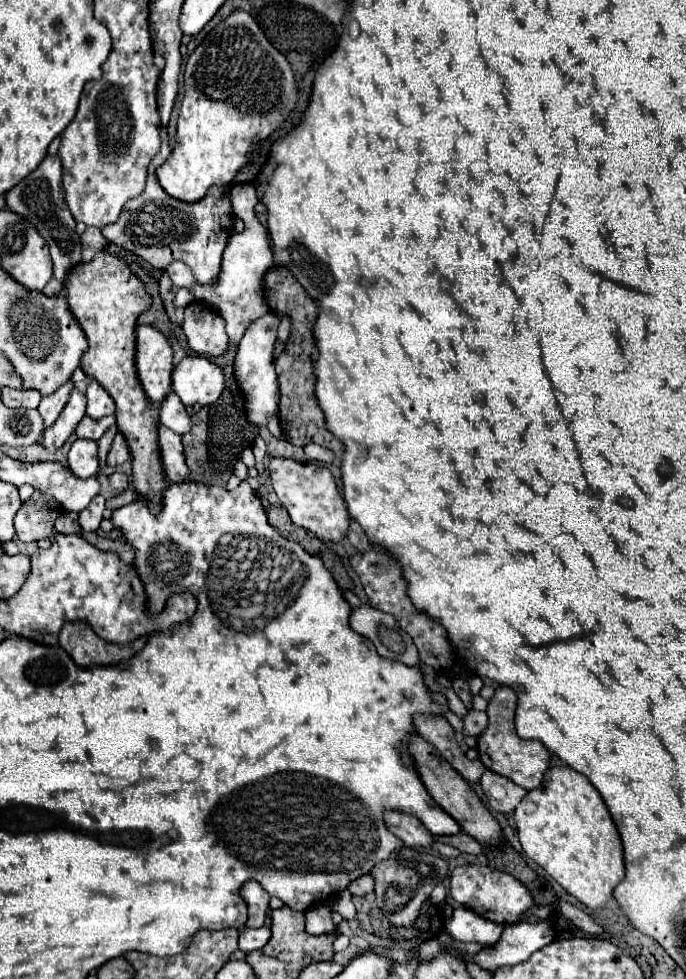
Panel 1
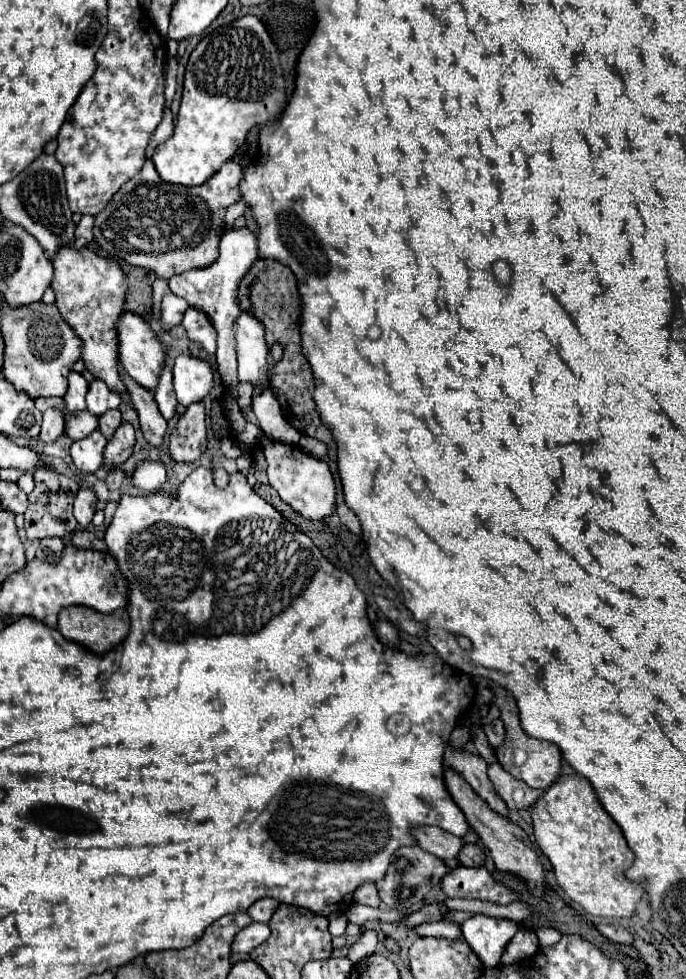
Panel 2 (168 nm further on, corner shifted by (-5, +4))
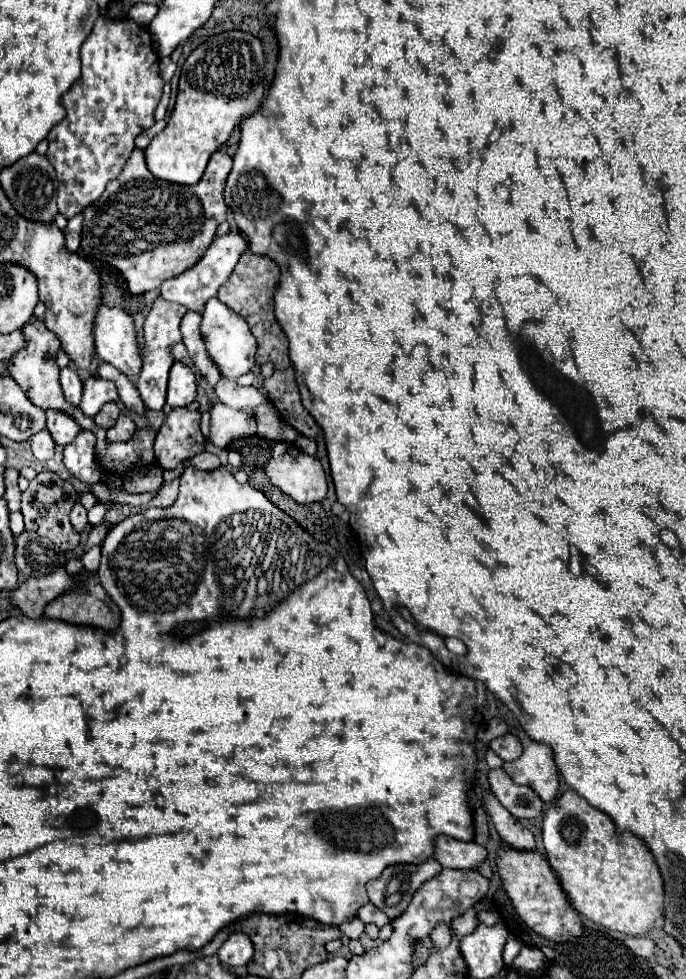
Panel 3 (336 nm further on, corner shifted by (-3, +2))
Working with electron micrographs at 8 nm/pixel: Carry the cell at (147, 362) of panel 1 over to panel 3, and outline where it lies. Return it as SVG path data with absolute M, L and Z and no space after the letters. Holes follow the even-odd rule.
M101 306L95 320L97 356L113 364L133 382L141 374L141 348L133 318L121 308Z

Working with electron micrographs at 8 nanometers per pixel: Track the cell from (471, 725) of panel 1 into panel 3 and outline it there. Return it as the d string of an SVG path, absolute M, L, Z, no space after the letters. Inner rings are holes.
M503 734L495 740L491 740L489 744L493 748L493 752L501 758L501 760L515 760L521 756L521 742L513 736L513 734Z

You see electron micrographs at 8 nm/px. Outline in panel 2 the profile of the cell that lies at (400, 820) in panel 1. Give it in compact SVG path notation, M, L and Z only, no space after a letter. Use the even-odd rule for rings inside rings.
M419 826L413 830L413 836L423 850L435 854L441 860L457 858L459 850L465 846L463 838L457 838L435 826Z

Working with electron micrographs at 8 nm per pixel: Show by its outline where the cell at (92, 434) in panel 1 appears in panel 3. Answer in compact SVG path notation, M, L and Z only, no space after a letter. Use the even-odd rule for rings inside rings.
M47 410L47 430L51 432L51 436L57 444L67 446L81 432L81 426L67 412Z

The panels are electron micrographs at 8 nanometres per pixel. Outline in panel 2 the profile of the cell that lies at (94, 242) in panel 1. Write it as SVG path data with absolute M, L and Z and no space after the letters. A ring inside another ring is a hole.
M83 216L75 228L75 248L83 248L93 240L93 216Z

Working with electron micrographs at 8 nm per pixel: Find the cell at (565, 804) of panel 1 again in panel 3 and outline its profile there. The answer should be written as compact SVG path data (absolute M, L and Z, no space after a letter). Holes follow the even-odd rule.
M575 790L559 794L543 812L543 844L551 868L557 872L561 888L565 890L573 908L579 914L601 924L609 930L623 932L627 936L645 934L657 920L663 918L663 880L655 864L653 854L647 850L643 841L630 832L617 834L613 820L601 810L585 802Z

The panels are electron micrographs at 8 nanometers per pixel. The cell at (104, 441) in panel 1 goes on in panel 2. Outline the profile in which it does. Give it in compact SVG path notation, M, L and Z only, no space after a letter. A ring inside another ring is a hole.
M107 410L107 414L99 416L99 432L105 438L111 438L119 424L121 424L121 412L119 410Z

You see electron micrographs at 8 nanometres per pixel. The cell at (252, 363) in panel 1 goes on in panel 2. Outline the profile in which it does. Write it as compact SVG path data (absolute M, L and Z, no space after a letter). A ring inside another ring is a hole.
M241 312L235 322L235 350L239 360L239 380L263 382L267 378L267 354L263 324L247 312Z

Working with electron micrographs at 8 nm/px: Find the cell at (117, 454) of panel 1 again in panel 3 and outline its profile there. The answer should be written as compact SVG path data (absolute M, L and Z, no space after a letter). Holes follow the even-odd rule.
M125 414L119 416L115 428L107 430L107 442L129 442L133 436L135 436L137 428L133 424L133 420Z

